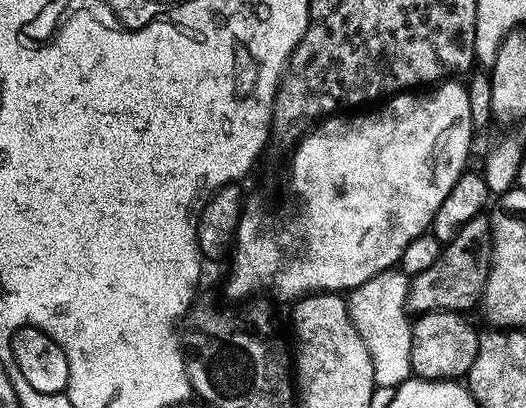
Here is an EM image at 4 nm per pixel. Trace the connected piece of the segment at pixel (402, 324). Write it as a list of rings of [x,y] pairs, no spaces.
[[[402,269],[386,270],[350,293],[348,304],[363,339],[371,345],[375,383],[380,388],[398,389],[412,377],[414,323],[409,311],[411,280]]]

